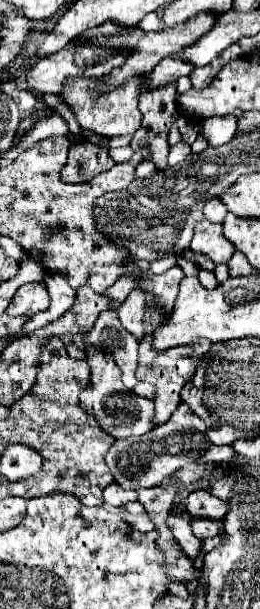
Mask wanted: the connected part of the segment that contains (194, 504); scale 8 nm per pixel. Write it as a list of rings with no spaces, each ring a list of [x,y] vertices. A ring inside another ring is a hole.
[[[204,489],[192,491],[186,497],[186,513],[190,513],[194,519],[212,519],[222,521],[228,511],[228,503],[220,501],[212,495],[208,495]]]

